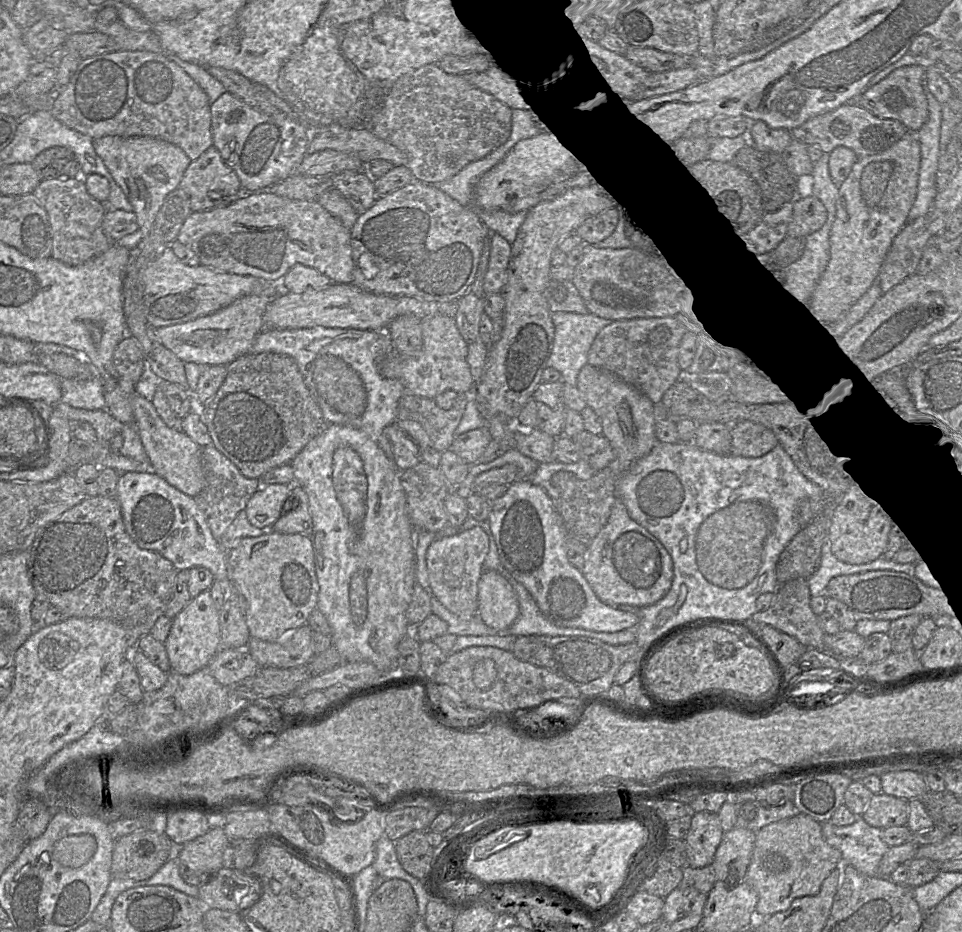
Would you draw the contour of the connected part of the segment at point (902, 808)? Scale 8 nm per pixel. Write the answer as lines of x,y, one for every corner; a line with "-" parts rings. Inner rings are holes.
883,792
874,794
861,817
870,826
880,829
906,825
908,801

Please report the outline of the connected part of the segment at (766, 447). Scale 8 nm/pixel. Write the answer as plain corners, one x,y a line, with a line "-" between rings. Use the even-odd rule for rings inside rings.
743,421
731,427
730,455
762,457
779,445
774,432
762,424

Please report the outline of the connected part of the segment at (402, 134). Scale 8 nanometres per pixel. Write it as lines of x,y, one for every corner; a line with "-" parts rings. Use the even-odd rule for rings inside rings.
438,64
424,65
401,77
383,99
383,102
362,120
362,125
369,128
376,136
396,146
406,155
406,165
414,175
414,179
425,183
438,183
450,179
469,163
482,159
504,144
511,134
512,109
499,101
492,94
471,84
463,75
446,73

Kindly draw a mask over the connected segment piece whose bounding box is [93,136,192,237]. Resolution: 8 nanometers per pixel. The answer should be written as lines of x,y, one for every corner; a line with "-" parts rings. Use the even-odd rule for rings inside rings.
104,136
93,140
97,155
133,206
144,237
150,232
165,197
177,189
192,162
178,146
152,137

